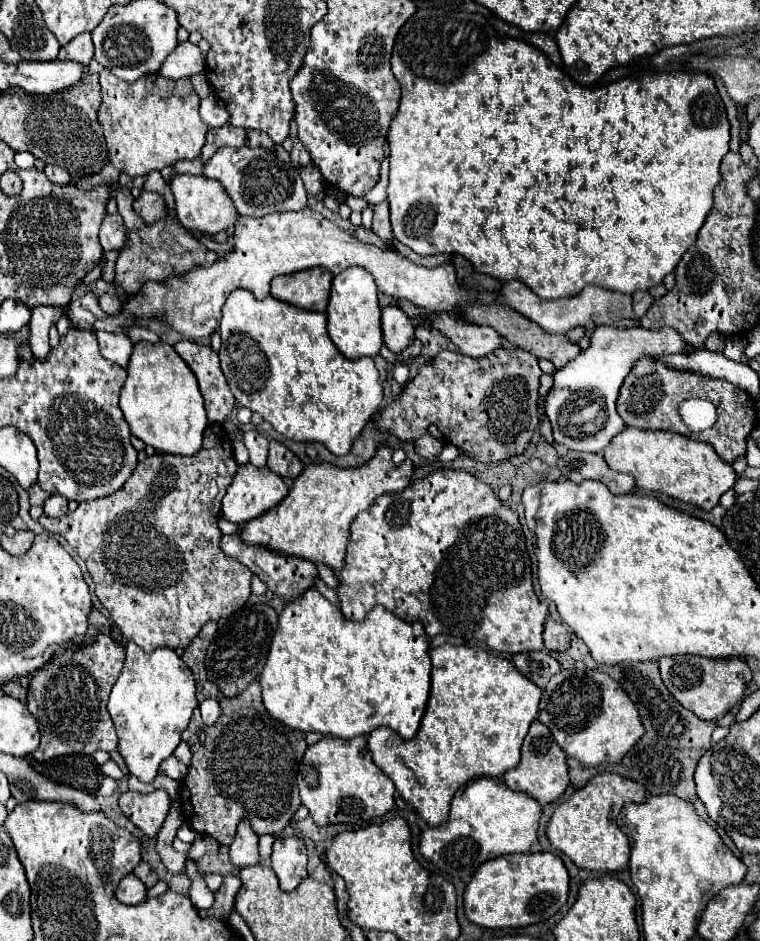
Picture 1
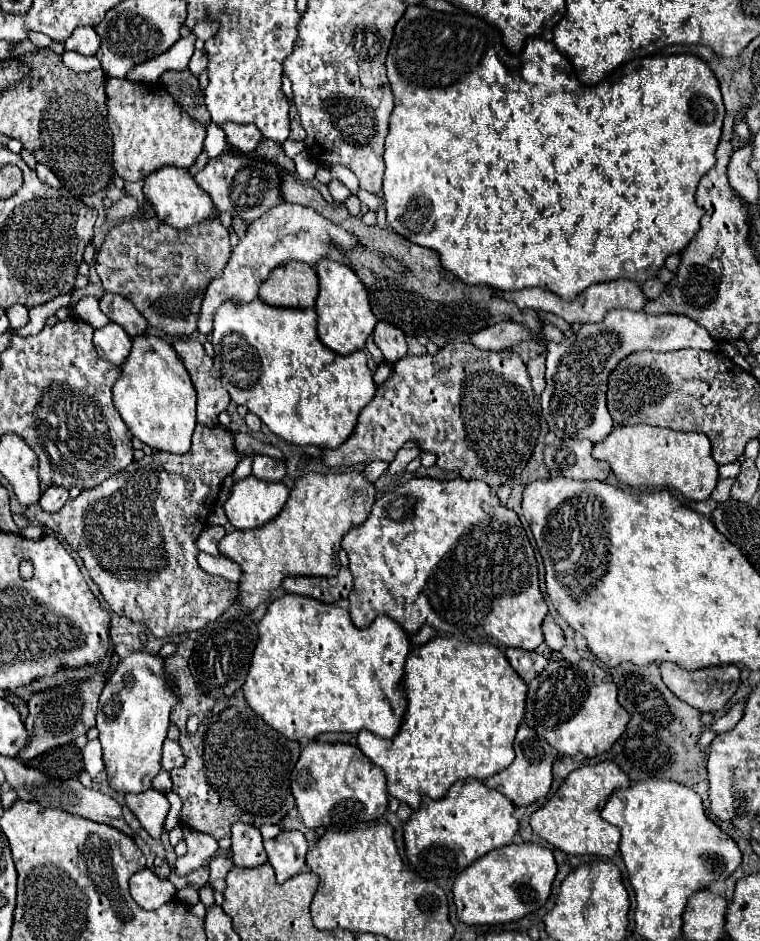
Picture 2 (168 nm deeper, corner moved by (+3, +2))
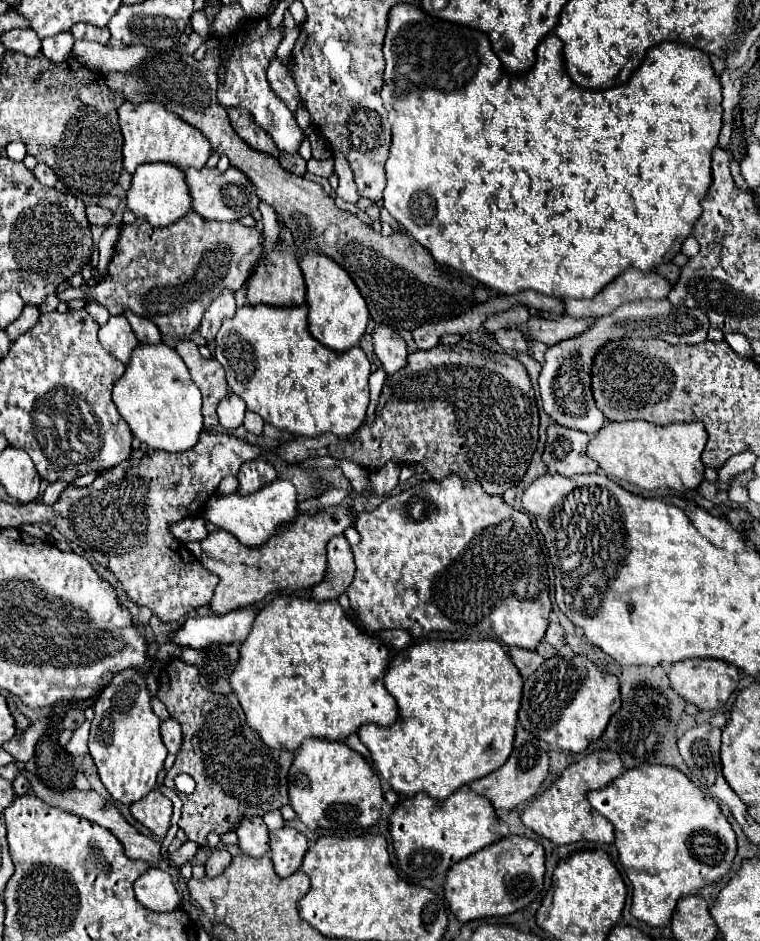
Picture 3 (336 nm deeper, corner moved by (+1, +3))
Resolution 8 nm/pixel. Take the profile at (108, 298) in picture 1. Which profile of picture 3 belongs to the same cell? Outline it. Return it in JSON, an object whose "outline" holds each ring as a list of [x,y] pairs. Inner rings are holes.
{"outline":[[[130,309],[124,311],[124,317],[130,321],[130,325],[134,329],[134,335],[138,337],[140,343],[160,343],[160,331],[150,319],[140,317],[140,315],[132,313]]]}

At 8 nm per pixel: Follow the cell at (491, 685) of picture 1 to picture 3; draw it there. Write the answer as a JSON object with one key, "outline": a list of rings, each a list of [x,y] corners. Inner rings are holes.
{"outline":[[[492,639],[480,641],[422,641],[394,653],[384,677],[388,693],[398,703],[398,721],[392,727],[362,725],[360,741],[368,747],[380,777],[400,795],[414,797],[418,791],[442,801],[458,787],[500,769],[512,753],[514,729],[522,697],[522,677],[506,651]]]}

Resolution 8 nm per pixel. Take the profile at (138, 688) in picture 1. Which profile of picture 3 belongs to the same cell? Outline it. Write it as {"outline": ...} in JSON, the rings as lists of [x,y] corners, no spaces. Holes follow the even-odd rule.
{"outline":[[[126,669],[114,675],[108,687],[96,697],[94,719],[90,729],[90,755],[98,769],[98,775],[112,795],[120,803],[134,803],[148,795],[156,787],[156,777],[164,767],[168,751],[160,737],[160,717],[150,707],[152,695],[146,685],[146,675],[134,669]]]}

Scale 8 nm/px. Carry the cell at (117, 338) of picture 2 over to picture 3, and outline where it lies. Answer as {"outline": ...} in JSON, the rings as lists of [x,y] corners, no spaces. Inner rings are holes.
{"outline":[[[122,315],[110,317],[108,323],[100,327],[98,341],[110,355],[120,359],[122,363],[130,361],[130,353],[138,345],[138,339],[134,337],[130,323]]]}

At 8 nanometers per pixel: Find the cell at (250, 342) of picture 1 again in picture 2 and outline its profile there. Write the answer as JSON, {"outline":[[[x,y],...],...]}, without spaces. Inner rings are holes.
{"outline":[[[262,300],[236,306],[224,302],[214,314],[214,330],[210,336],[214,344],[214,368],[220,374],[222,386],[230,392],[236,404],[246,406],[256,414],[276,436],[290,444],[312,444],[338,448],[356,428],[360,410],[372,400],[376,386],[368,368],[366,354],[362,350],[340,356],[326,348],[316,334],[316,312],[312,308],[276,308]]]}

